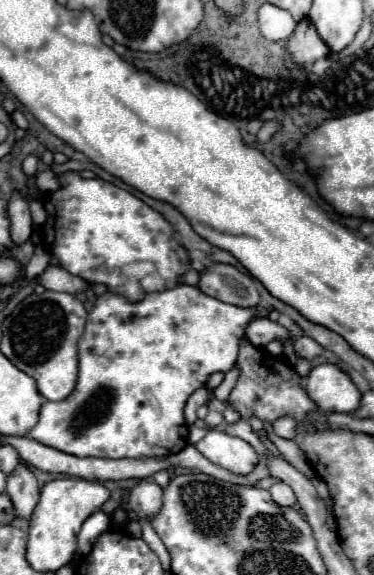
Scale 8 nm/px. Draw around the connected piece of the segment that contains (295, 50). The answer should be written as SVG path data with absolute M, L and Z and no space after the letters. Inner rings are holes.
M305 18L297 24L295 32L289 38L289 54L295 64L313 64L319 58L329 56L327 44L319 38L315 26Z

